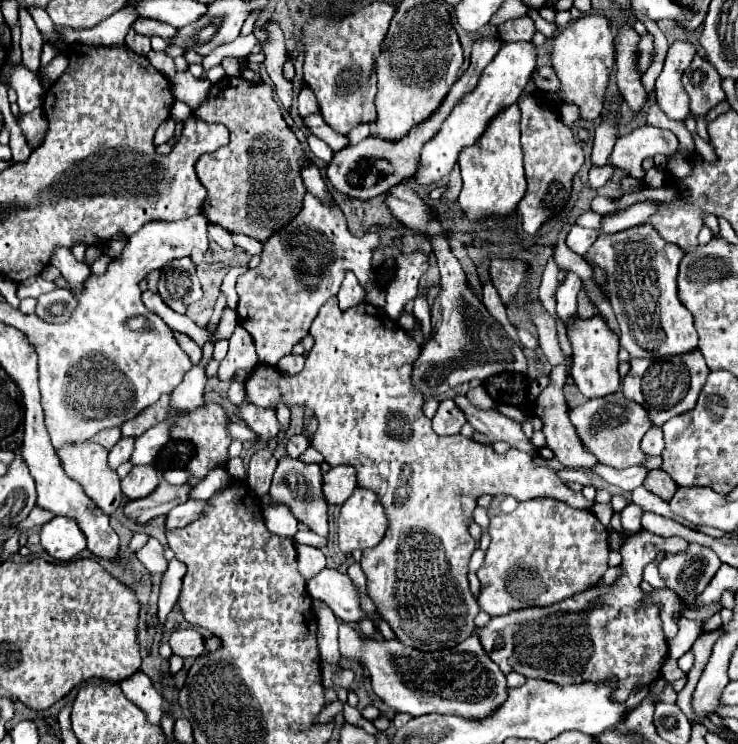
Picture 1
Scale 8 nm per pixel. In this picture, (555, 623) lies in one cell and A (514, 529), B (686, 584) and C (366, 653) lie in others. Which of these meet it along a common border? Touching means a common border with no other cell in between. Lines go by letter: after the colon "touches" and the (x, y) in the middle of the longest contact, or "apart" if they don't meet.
A: touches (545, 606)
B: touches (678, 551)
C: touches (489, 655)

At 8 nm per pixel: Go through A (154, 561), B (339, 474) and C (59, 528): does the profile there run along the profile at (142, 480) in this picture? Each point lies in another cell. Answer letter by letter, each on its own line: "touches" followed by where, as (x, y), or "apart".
A: apart
B: apart
C: apart

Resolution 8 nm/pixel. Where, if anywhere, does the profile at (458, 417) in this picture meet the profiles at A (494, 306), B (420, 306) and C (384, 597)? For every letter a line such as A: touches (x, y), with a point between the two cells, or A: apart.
A: apart
B: apart
C: touches (440, 434)

